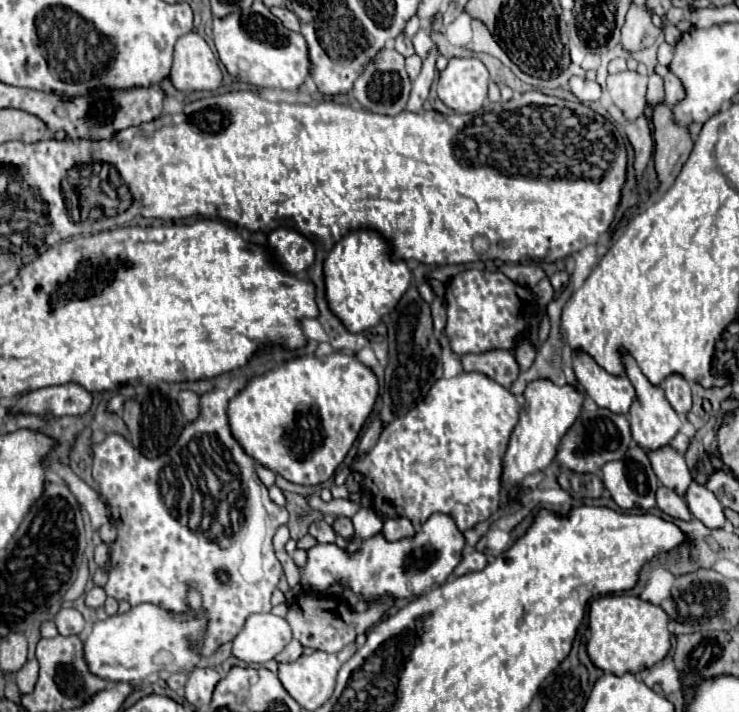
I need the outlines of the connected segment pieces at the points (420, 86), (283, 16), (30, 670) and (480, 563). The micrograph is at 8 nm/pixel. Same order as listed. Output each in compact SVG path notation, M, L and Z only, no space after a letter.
M433 45L433 49L423 59L423 69L421 69L419 77L413 81L413 89L411 89L411 97L409 97L409 103L407 103L407 111L415 111L417 113L417 111L423 109L423 103L429 97L429 89L431 89L435 71L437 71L435 69L437 57L439 57L439 51L437 51L437 45Z
M273 7L271 13L283 23L285 29L289 29L289 31L299 31L299 21L297 21L297 17L295 17L293 11L289 11L289 9L285 9L285 7Z
M31 659L31 661L27 661L27 663L23 665L23 669L19 669L19 671L15 673L15 683L17 683L17 687L19 687L19 693L21 693L21 695L31 693L31 691L35 689L37 677L39 677L39 665L37 665L35 659Z
M471 551L461 559L461 563L455 567L453 575L461 577L465 573L475 573L475 571L481 571L485 565L487 565L487 557L483 553L479 553L479 551Z

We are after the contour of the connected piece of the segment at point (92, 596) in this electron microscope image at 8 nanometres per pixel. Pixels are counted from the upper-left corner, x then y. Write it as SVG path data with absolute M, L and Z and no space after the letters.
M93 587L85 593L85 605L91 609L99 609L105 605L105 591L101 587Z

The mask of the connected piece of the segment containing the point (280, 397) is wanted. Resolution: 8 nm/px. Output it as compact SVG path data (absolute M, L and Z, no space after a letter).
M335 351L327 357L295 357L281 367L251 377L245 387L229 401L227 417L231 435L243 447L243 451L265 469L271 469L273 473L297 485L319 485L329 481L335 469L347 457L353 441L357 439L375 405L377 393L377 377L369 367L359 363L355 355Z

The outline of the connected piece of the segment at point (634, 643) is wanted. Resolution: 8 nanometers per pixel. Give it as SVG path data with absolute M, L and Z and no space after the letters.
M605 595L589 605L589 631L587 655L595 667L617 677L625 673L639 673L659 663L671 643L667 631L667 613L635 595Z

